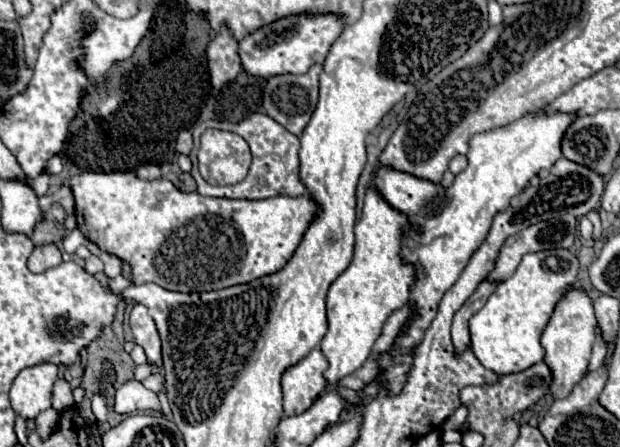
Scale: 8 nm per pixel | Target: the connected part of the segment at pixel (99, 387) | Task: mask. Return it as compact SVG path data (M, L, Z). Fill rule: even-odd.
M112 327L104 329L100 333L100 337L94 343L90 343L90 347L88 347L88 363L86 363L86 371L84 371L84 377L82 377L82 387L86 389L86 397L88 399L94 393L102 393L106 397L106 403L108 403L108 423L112 427L116 427L124 419L124 415L118 415L114 411L114 393L116 393L118 387L124 385L124 381L130 381L134 377L134 369L136 369L136 365L134 365L132 357L122 349L122 345L120 345L118 337L114 335Z

